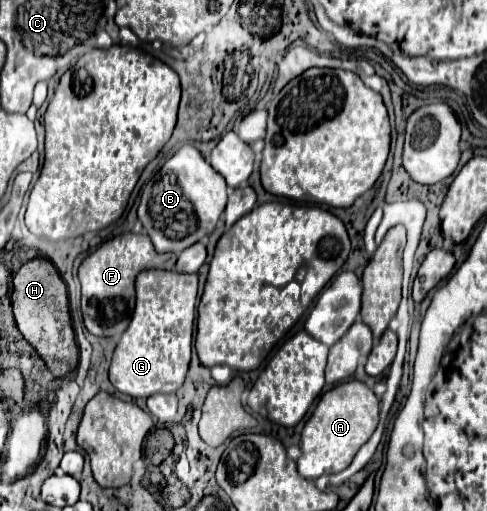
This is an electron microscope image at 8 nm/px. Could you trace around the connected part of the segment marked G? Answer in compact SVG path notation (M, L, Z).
M144 270L135 280L136 303L132 322L122 334L112 362L110 362L110 384L132 398L148 398L156 392L176 392L190 364L190 350L193 350L194 322L198 292L198 274L180 274L174 270Z

